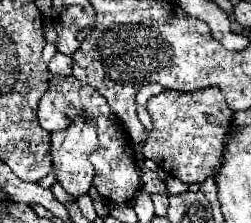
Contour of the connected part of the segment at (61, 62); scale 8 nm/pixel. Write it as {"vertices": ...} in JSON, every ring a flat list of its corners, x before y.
{"vertices":[[56,52,54,58,48,64,52,74,60,74,60,76,70,76,72,74,72,56,66,56,62,52]]}

